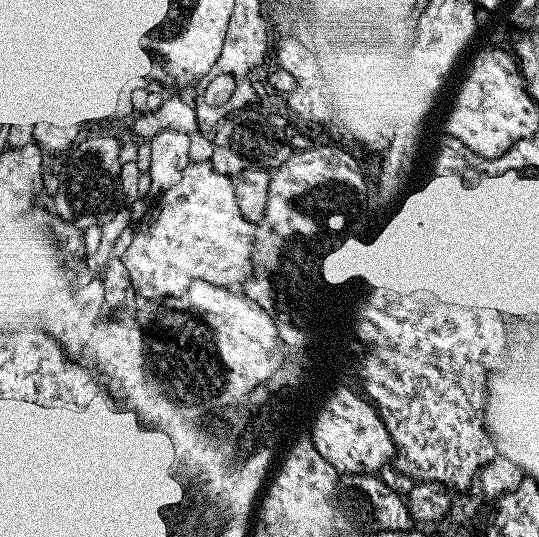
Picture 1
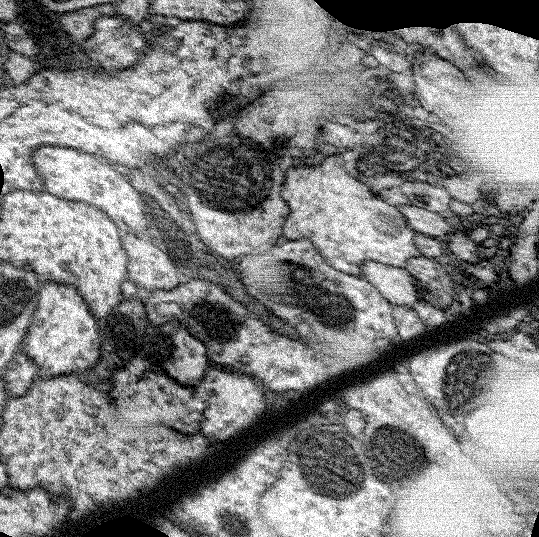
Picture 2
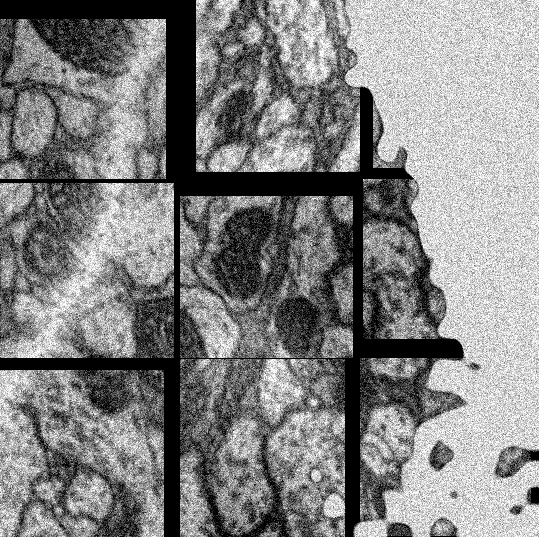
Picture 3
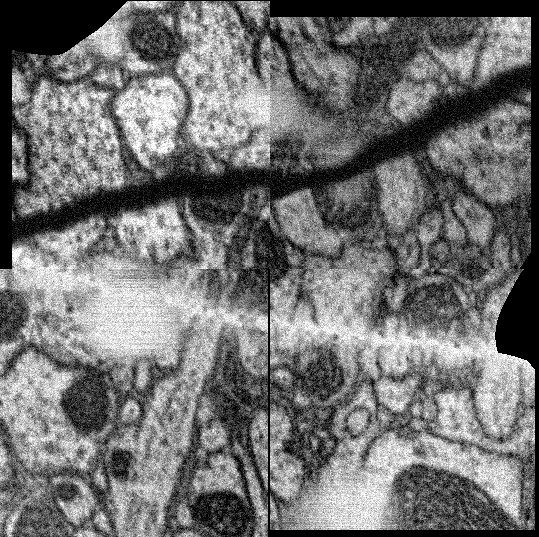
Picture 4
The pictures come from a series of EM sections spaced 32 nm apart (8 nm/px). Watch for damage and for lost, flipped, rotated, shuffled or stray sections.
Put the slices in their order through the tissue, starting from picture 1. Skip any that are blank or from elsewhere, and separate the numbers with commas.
1, 4, 3, 2

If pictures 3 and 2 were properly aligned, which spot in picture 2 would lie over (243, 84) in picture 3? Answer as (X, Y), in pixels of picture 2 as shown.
(446, 304)

